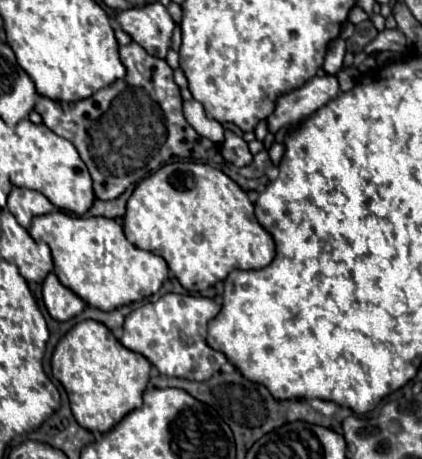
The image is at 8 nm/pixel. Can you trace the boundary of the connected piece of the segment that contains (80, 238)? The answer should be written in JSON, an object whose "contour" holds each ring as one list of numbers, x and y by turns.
{"contour":[[53,210,49,214,35,216,29,234,33,240,43,240,51,248,59,280,75,290,75,294,79,294,89,306,101,310,115,310,155,294,169,274,167,262,153,252,133,246,121,224,113,218,83,218,63,210]]}

